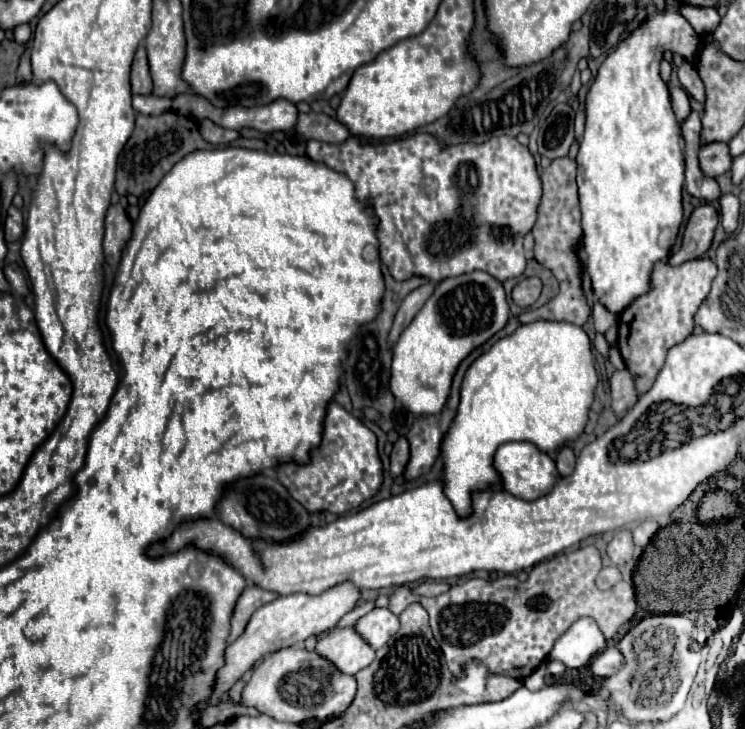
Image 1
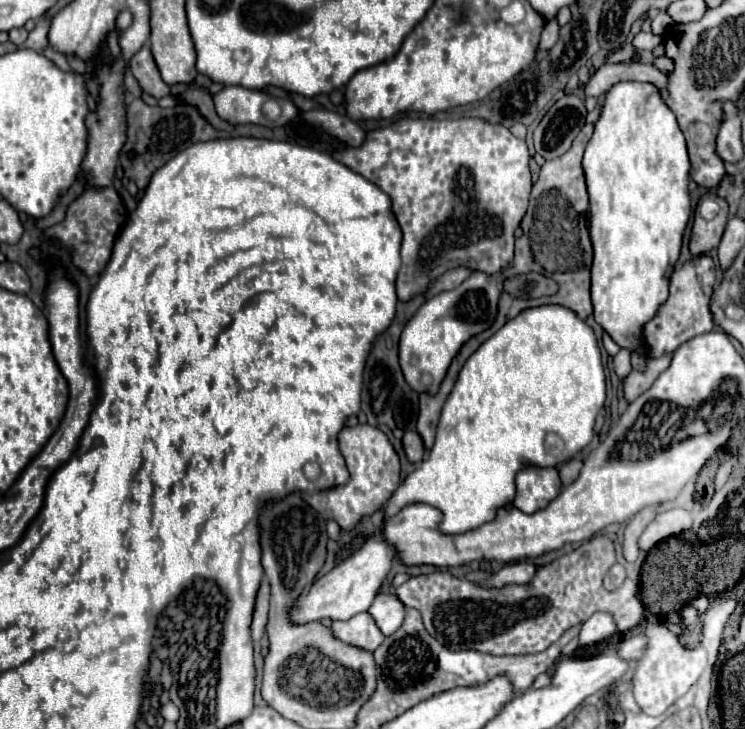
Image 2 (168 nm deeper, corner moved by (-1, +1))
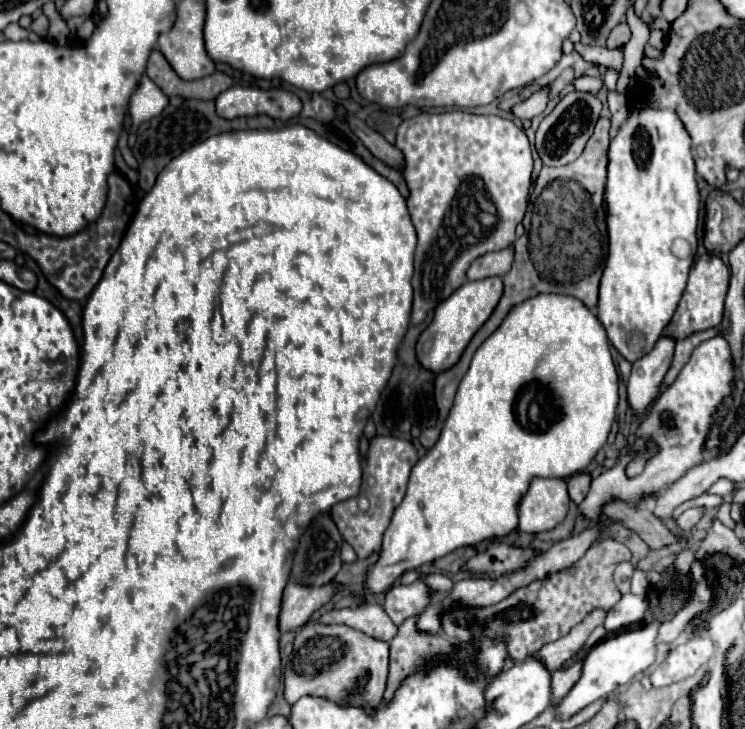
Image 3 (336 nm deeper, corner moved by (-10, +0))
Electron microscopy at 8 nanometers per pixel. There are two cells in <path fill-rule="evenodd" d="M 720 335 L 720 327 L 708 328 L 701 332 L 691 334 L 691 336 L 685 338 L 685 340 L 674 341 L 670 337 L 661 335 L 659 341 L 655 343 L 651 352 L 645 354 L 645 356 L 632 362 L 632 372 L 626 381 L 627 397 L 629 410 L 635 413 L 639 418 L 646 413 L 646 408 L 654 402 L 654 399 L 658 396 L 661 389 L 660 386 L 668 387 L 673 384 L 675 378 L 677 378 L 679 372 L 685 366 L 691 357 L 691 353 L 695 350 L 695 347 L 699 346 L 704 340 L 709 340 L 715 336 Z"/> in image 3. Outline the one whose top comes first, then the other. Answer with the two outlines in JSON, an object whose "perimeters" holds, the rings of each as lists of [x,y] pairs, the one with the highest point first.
{"perimeters":[[[[720,327],[708,328],[707,330],[696,332],[685,338],[685,340],[678,341],[675,345],[671,367],[667,370],[665,377],[663,377],[661,386],[666,388],[670,384],[673,384],[673,381],[683,369],[685,363],[691,357],[691,353],[693,353],[695,347],[699,346],[704,340],[709,340],[717,335],[720,335]]],[[[661,335],[651,352],[632,362],[632,372],[626,381],[629,410],[639,418],[654,402],[663,377],[671,367],[676,341]]]]}

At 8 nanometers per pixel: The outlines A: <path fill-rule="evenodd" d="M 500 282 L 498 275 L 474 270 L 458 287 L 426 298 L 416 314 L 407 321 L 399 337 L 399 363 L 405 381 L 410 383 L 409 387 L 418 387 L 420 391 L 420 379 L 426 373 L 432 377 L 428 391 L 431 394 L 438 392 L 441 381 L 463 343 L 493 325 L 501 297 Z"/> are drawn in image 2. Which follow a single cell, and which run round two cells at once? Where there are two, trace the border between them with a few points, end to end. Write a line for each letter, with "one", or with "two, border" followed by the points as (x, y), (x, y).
A: one

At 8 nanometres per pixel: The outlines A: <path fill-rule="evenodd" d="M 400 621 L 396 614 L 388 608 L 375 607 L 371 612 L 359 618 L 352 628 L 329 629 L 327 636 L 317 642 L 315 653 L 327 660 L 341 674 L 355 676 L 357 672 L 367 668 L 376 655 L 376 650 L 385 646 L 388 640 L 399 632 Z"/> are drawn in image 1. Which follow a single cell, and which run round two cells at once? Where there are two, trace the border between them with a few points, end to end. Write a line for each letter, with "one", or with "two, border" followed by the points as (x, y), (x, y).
A: two, border (354, 626), (354, 630), (360, 637), (375, 650)

